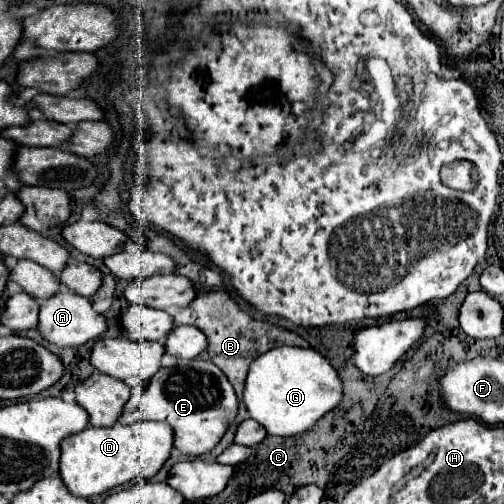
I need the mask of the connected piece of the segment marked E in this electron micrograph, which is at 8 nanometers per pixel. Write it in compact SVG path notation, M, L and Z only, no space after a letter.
M195 359L187 367L163 367L159 369L149 385L135 389L127 401L119 421L123 425L139 423L145 419L167 421L175 431L175 447L185 455L209 453L225 435L229 425L235 421L239 411L239 399L227 375L221 373L211 361Z

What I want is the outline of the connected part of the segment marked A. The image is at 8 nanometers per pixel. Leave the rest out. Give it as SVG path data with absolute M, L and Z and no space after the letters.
M61 291L41 305L39 329L47 341L61 347L75 347L75 345L85 345L87 341L103 335L109 329L109 323L105 315L93 311L91 299L79 297L77 293L71 293L71 291Z

